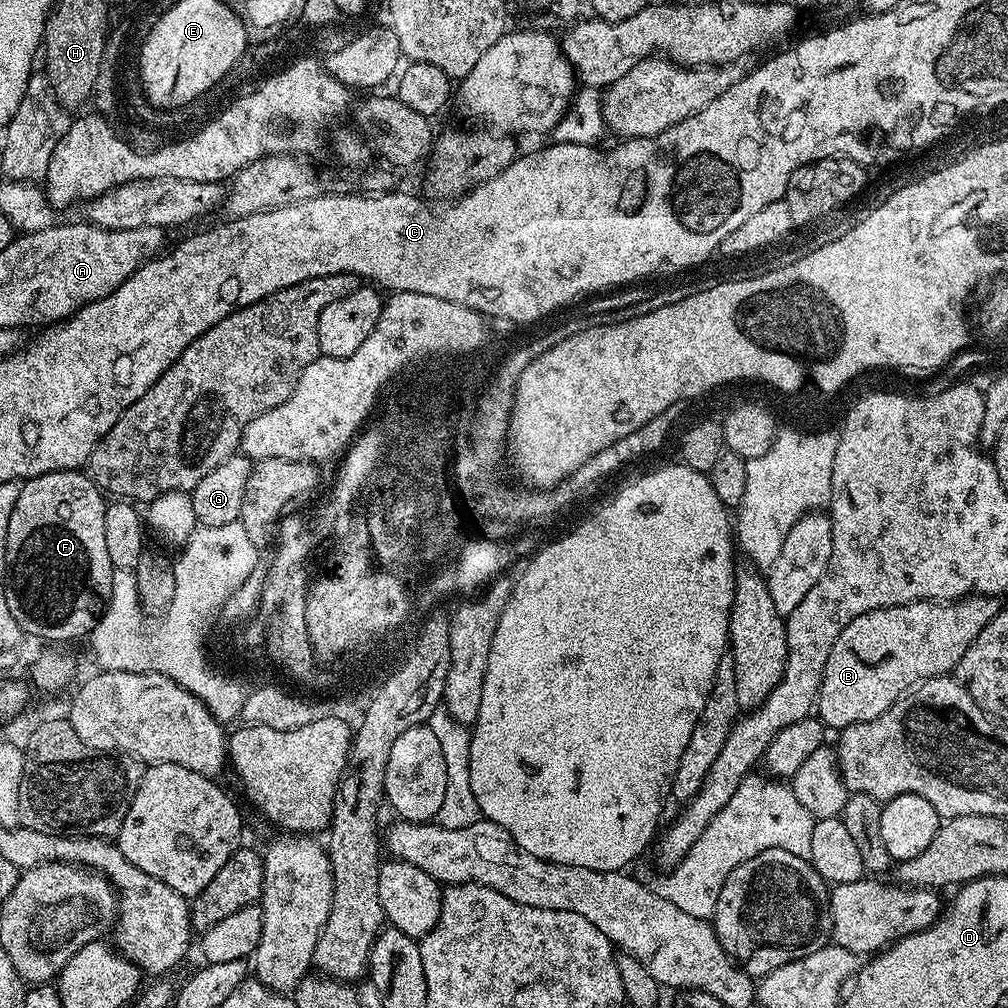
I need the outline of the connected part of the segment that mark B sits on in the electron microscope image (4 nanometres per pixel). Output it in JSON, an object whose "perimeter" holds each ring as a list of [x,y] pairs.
{"perimeter":[[[964,596],[960,600],[919,600],[913,604],[899,604],[889,608],[870,610],[842,634],[838,634],[838,642],[830,650],[830,658],[826,658],[826,666],[822,674],[822,686],[816,699],[815,711],[829,729],[843,730],[852,724],[866,722],[870,718],[878,718],[892,703],[900,699],[909,690],[926,680],[936,676],[947,676],[955,673],[962,654],[978,638],[978,634],[1001,610],[999,599],[991,596]]]}

